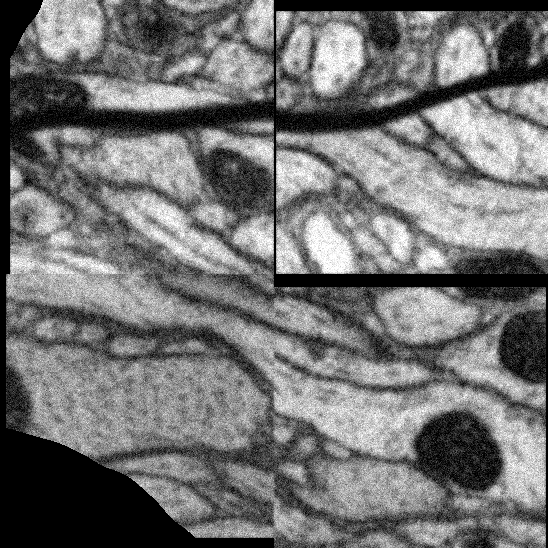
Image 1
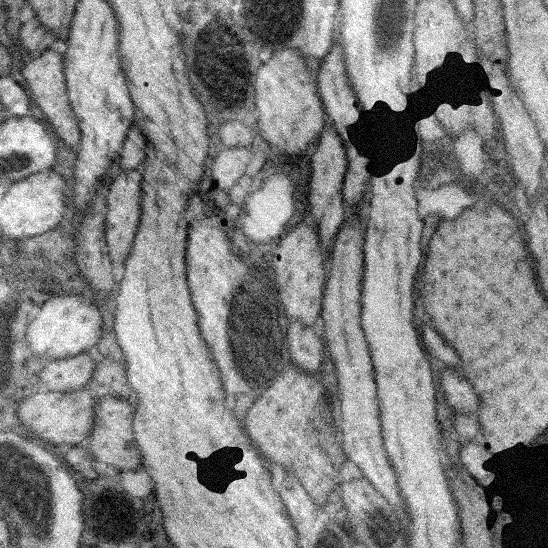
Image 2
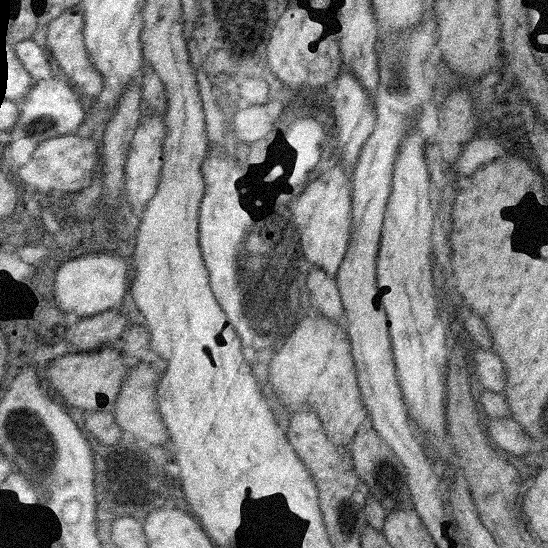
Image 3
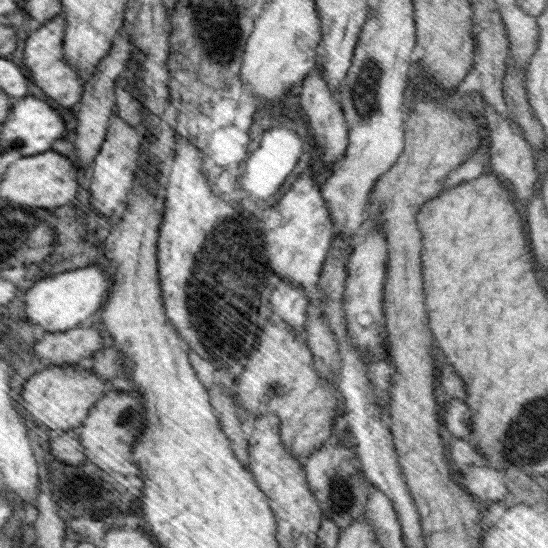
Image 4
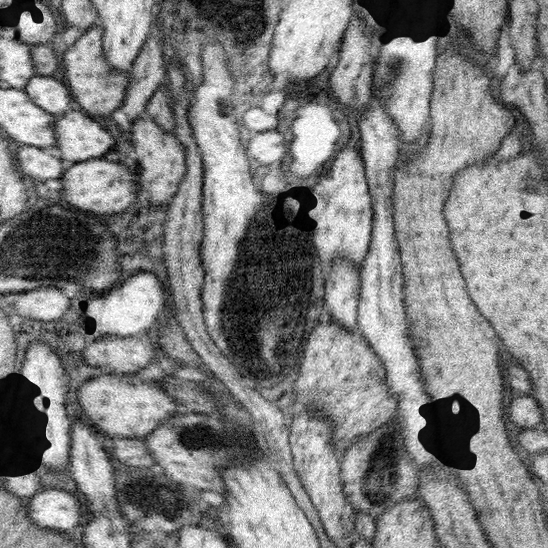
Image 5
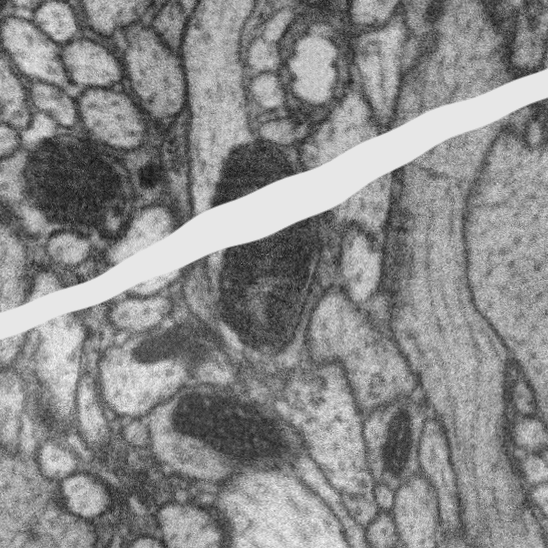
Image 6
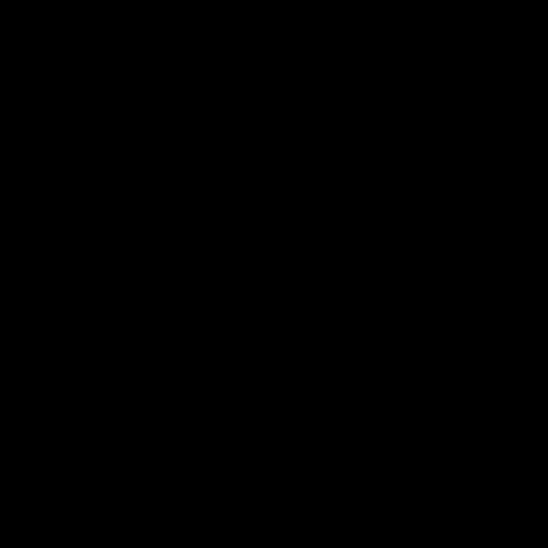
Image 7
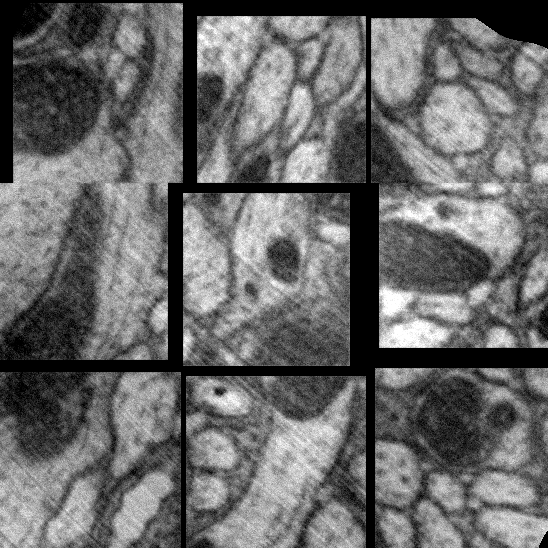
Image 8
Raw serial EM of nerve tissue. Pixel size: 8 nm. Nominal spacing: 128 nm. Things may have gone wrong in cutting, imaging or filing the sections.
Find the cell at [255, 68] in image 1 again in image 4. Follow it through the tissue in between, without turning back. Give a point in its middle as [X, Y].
[107, 435]

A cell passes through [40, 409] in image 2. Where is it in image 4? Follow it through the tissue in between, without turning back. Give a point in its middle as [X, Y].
[57, 399]

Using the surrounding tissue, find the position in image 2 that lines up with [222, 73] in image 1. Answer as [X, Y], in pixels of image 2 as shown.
[117, 445]

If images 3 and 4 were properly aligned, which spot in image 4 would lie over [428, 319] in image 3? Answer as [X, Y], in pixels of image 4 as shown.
[388, 354]

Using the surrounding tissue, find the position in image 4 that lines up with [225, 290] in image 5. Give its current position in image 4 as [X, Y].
[181, 266]

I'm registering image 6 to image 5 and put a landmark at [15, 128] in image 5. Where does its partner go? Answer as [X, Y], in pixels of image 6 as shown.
[12, 57]

